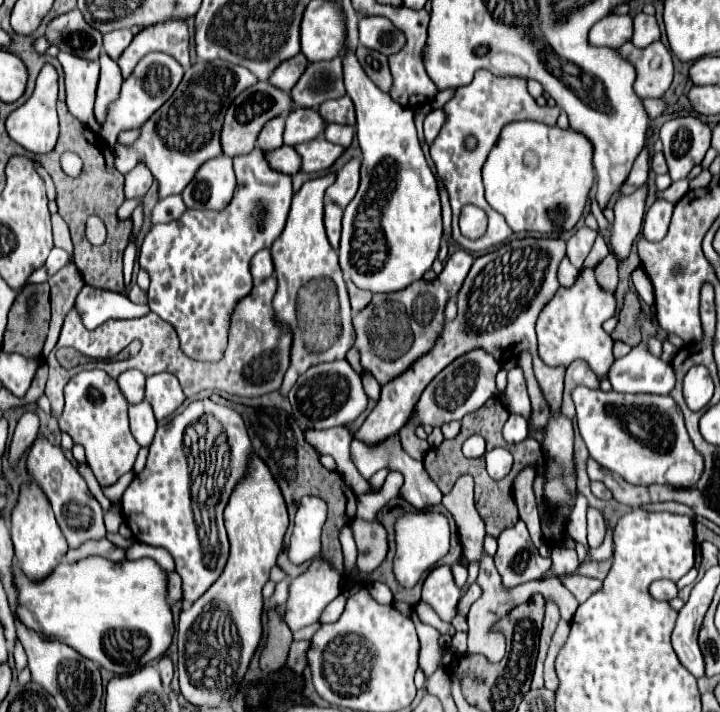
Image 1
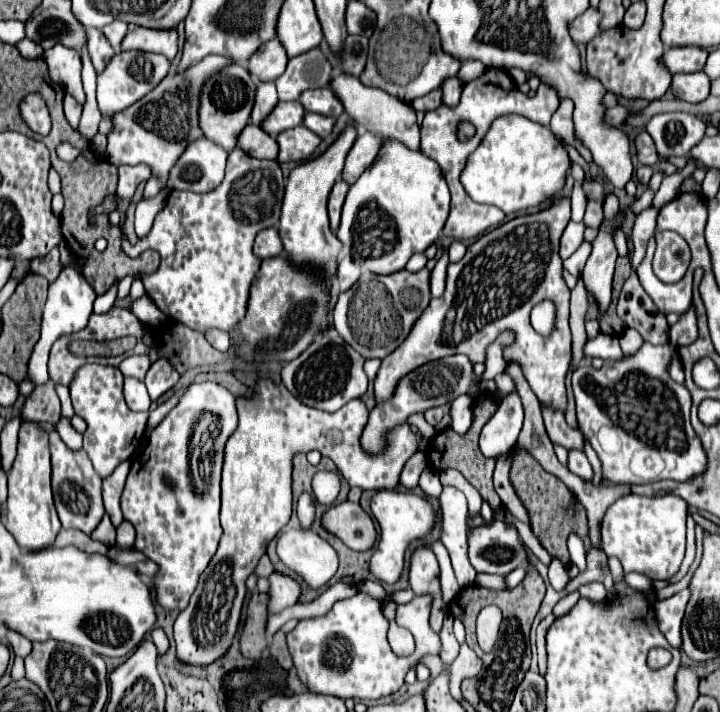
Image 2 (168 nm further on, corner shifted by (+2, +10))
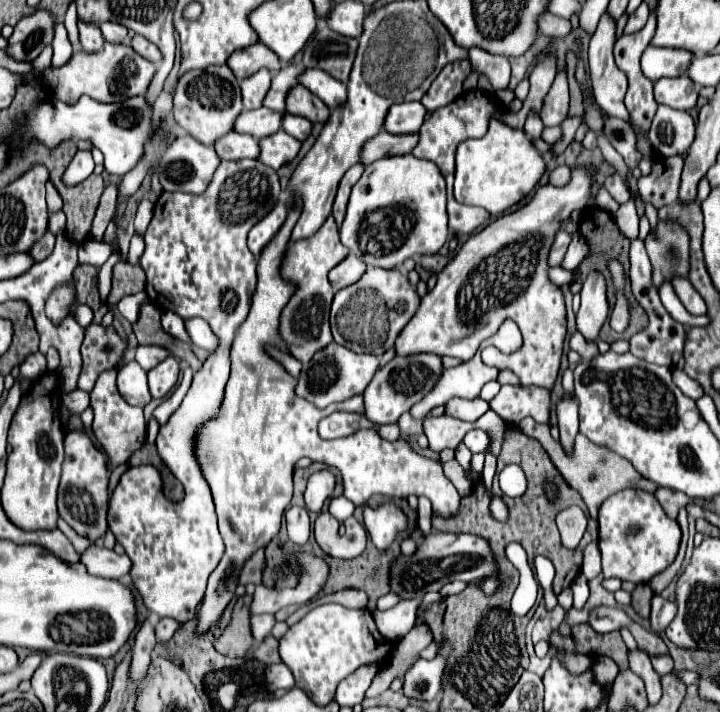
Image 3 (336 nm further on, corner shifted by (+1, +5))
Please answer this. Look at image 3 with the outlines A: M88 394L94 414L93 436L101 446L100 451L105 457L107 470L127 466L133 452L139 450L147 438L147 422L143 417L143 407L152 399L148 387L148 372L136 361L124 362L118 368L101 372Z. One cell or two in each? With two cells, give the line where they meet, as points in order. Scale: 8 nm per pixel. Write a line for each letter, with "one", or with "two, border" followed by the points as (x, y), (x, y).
A: two, border (117, 368), (115, 382), (118, 393), (130, 405), (142, 407)

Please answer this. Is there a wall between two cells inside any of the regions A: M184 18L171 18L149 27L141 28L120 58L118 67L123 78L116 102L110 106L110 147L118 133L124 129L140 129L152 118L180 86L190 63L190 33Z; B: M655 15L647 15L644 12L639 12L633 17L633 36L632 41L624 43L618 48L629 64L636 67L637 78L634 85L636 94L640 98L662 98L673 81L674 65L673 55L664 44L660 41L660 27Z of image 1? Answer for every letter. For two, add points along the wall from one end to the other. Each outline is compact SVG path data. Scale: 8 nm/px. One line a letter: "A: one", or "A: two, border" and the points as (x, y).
A: two, border (185, 69), (170, 54), (153, 51), (148, 52), (123, 80)
B: two, border (659, 41), (651, 42), (643, 48), (635, 46), (630, 42)

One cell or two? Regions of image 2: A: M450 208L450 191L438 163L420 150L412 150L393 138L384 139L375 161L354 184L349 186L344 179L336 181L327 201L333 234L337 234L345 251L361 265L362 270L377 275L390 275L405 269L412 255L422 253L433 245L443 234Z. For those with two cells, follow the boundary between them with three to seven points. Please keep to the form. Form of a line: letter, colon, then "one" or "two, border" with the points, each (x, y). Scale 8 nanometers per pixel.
A: two, border (349, 186), (342, 203), (337, 233)

